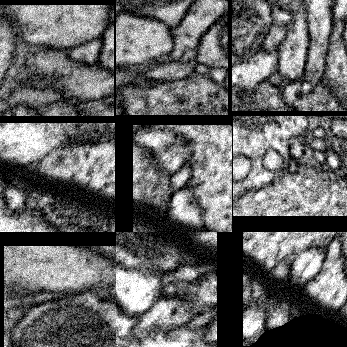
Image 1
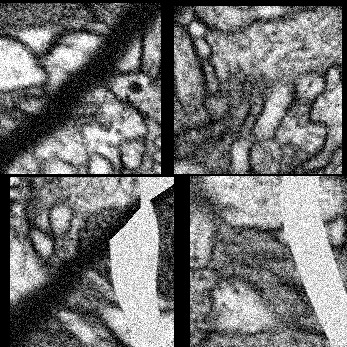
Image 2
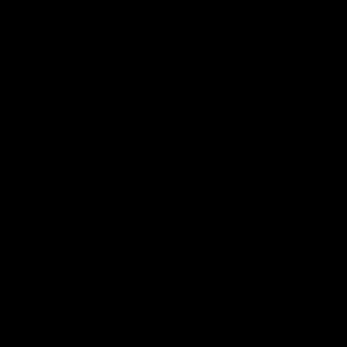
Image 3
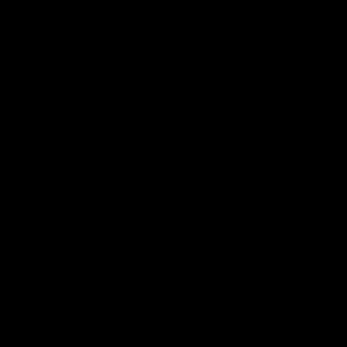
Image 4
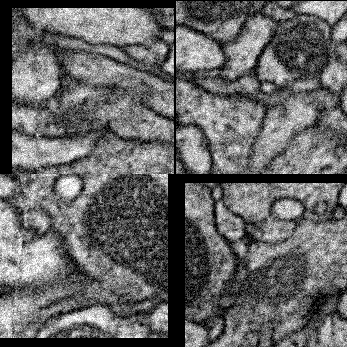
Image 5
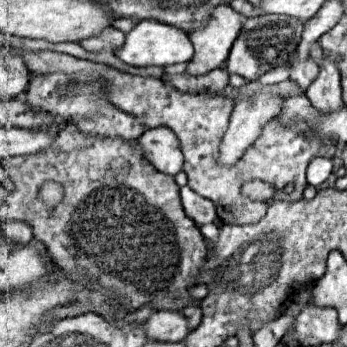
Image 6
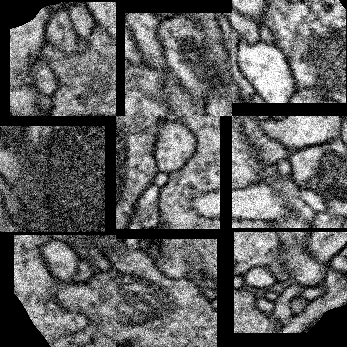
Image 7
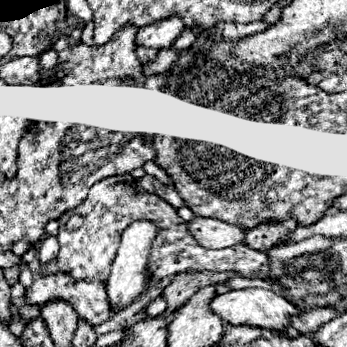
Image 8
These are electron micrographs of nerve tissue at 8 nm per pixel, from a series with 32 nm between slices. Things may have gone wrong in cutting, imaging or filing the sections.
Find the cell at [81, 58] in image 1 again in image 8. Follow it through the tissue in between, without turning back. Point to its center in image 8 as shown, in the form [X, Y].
[309, 320]

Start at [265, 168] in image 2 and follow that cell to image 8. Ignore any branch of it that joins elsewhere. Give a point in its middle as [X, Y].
[19, 71]

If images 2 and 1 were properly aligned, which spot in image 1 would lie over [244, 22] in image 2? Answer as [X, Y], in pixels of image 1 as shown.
[237, 196]

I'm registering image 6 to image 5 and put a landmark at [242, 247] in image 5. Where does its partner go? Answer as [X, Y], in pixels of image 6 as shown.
[213, 231]

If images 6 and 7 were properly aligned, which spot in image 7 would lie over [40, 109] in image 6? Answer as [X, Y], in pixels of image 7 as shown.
[160, 39]

